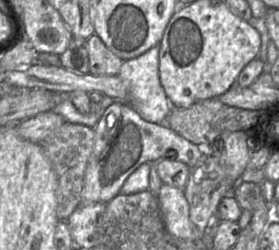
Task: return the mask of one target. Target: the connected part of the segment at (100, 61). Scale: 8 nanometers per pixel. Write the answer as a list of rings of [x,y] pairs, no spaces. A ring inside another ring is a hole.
[[[95,33],[87,39],[87,50],[90,74],[118,75],[124,61],[114,54]]]

